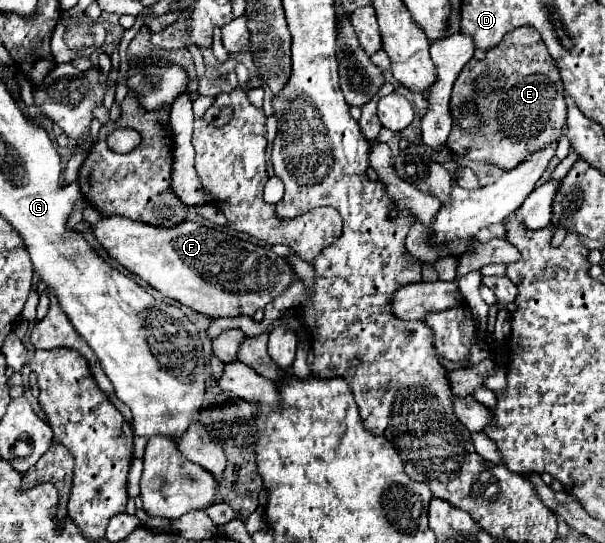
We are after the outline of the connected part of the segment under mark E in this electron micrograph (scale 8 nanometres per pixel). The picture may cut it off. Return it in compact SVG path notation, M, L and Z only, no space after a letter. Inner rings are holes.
M533 27L515 29L505 35L503 43L489 49L483 61L471 59L455 81L451 111L455 111L455 117L447 147L459 157L493 163L501 169L517 167L525 155L545 147L549 139L557 139L563 133L567 117L565 89L559 69L549 55L539 31ZM467 101L477 101L479 113L487 127L477 131L463 131L459 127L457 119L461 105Z

